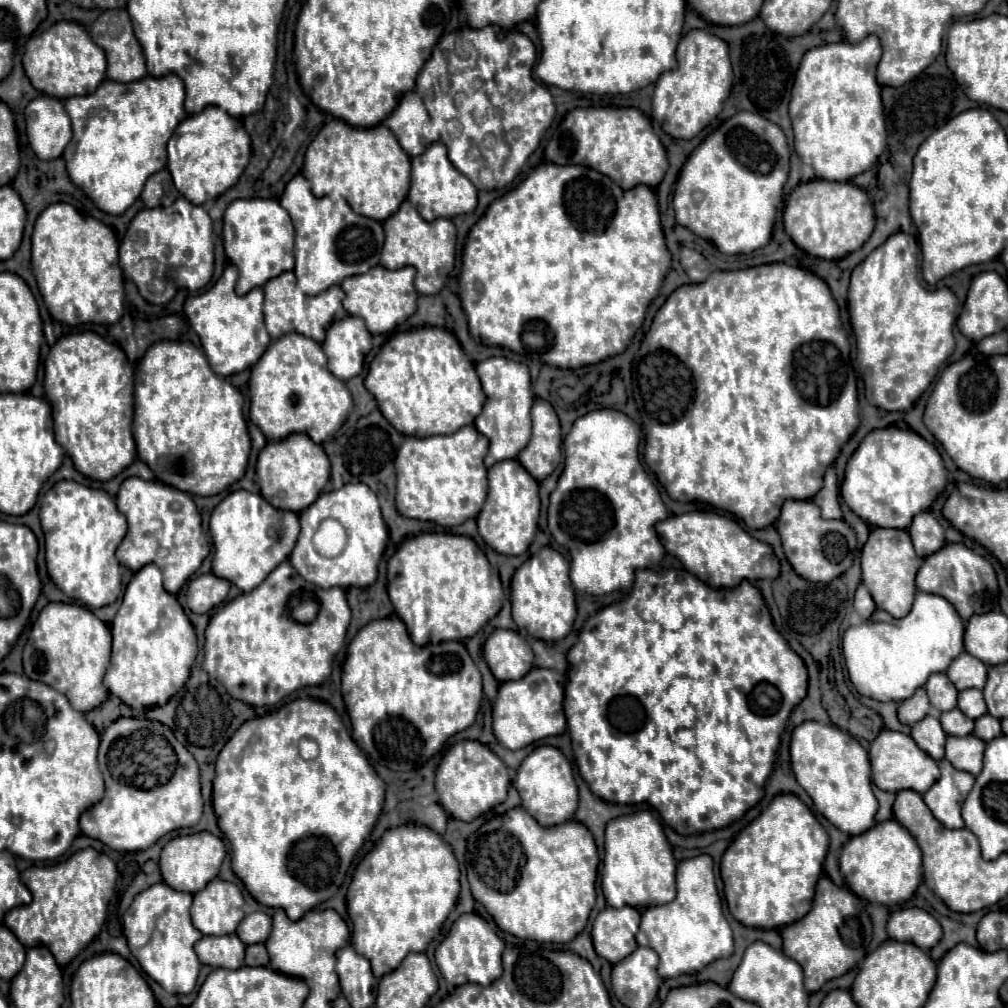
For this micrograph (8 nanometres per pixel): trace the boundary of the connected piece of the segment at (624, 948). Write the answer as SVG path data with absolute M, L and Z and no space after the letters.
M633 907L603 909L593 923L593 945L599 957L611 965L625 959L637 949L635 933L639 929L639 911Z

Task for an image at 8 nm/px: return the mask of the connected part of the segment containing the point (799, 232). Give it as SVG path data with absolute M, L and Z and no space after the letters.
M813 179L793 189L783 209L785 231L797 247L813 257L837 261L863 247L875 227L875 213L867 193L853 183Z

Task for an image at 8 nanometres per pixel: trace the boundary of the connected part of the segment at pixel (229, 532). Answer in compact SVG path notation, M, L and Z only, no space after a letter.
M239 489L215 507L209 521L209 533L215 547L213 575L227 579L249 593L269 575L269 571L273 571L273 567L277 567L277 563L287 561L299 535L299 519L297 513L275 509L259 493Z

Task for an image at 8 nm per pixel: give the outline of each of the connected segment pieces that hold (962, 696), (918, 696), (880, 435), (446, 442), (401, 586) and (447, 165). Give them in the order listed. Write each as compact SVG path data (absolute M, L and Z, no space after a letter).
M965 689L965 691L959 691L959 697L957 697L957 707L969 715L969 719L977 719L981 715L987 713L987 705L983 701L983 693L979 689Z
M923 687L917 689L913 697L899 703L899 719L905 725L915 725L929 713L931 713L931 703L929 703L929 697L925 695Z
M887 427L871 431L851 455L841 497L869 525L907 529L913 515L927 511L945 485L947 471L935 445L911 429Z
M473 425L461 427L457 433L451 435L433 435L425 439L405 437L397 459L395 459L395 473L397 473L397 511L411 519L433 521L443 527L455 527L465 523L471 517L477 517L487 495L487 469L483 465L483 457L487 453L489 441L483 437Z
M423 533L407 539L387 563L387 591L395 613L405 623L413 643L443 643L467 641L501 609L501 599L491 587L491 565L477 543L463 535L449 533Z
M433 143L427 147L427 151L419 157L411 159L411 189L409 189L409 201L417 207L419 215L425 221L433 221L437 217L455 217L463 213L473 213L477 207L477 189L473 183L453 167L453 163L447 157L447 147L443 143Z

